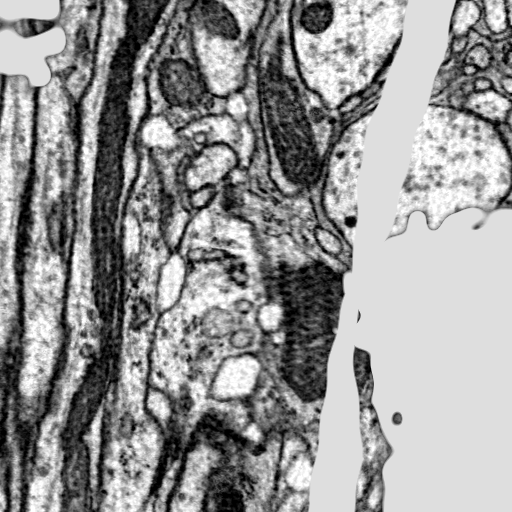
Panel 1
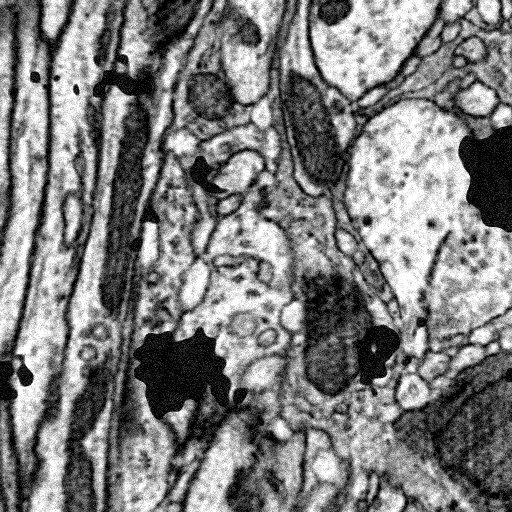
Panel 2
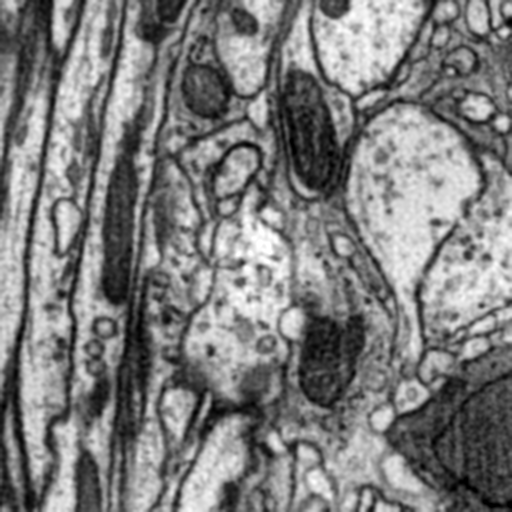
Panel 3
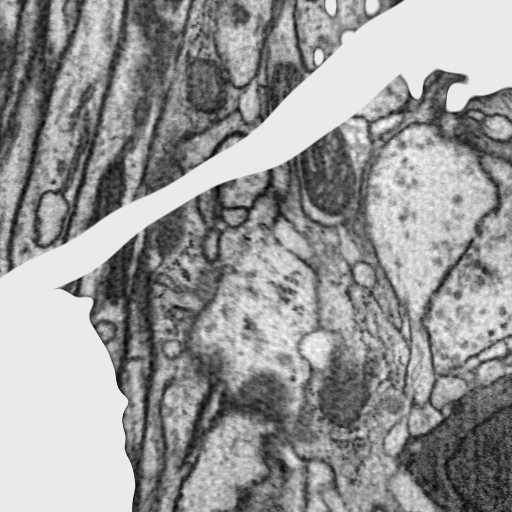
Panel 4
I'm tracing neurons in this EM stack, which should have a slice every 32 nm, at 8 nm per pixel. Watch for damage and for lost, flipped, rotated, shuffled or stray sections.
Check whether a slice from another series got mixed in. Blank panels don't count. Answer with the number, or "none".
none

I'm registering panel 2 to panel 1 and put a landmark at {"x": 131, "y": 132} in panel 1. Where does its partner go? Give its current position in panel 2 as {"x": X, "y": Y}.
{"x": 154, "y": 139}

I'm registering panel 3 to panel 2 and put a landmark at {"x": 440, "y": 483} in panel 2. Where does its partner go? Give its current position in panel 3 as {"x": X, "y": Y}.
{"x": 442, "y": 490}

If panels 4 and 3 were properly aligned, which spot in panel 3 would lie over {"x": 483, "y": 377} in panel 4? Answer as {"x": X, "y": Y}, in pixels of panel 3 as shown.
{"x": 473, "y": 350}

